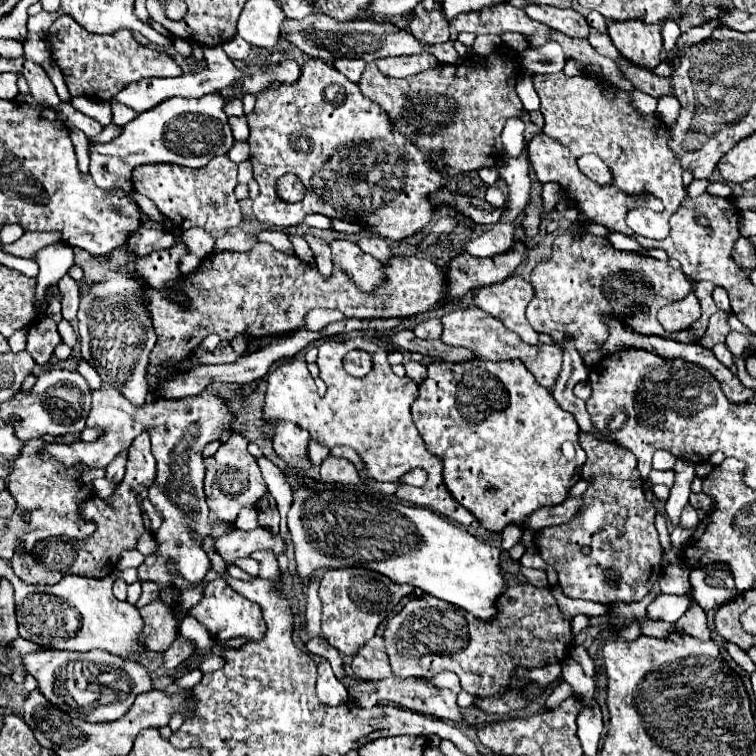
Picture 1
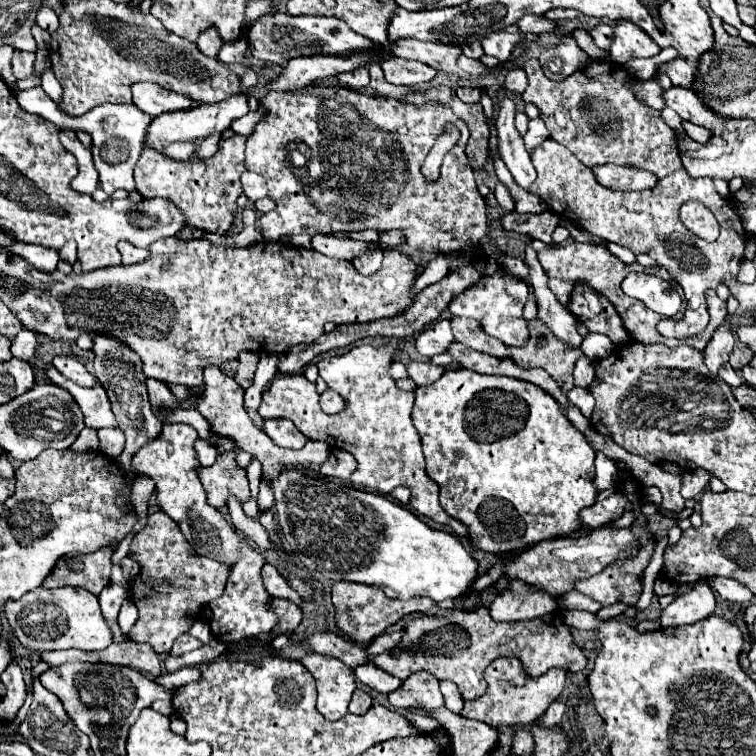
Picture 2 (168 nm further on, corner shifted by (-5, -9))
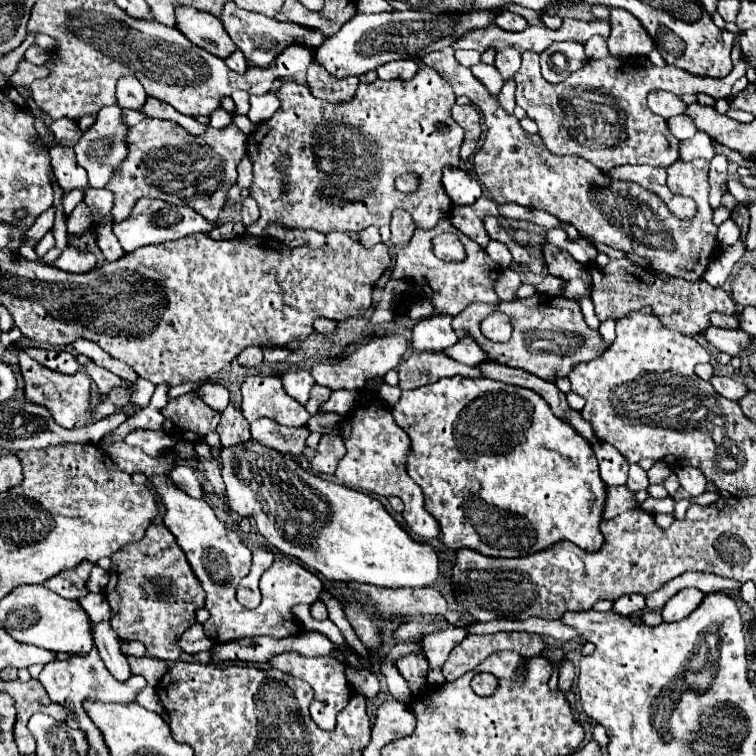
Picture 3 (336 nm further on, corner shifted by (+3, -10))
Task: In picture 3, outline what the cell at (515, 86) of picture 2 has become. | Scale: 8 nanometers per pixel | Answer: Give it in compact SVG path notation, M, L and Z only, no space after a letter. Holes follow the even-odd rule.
M501 50L495 56L495 66L501 72L503 80L513 78L515 72L519 70L519 66L521 66L521 52L517 52L517 50Z

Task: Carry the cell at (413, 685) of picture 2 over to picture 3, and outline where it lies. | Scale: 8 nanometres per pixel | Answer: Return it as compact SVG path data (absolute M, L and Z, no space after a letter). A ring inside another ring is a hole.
M405 654L397 662L399 674L407 680L413 694L419 694L425 690L425 674L427 674L427 658L423 654Z

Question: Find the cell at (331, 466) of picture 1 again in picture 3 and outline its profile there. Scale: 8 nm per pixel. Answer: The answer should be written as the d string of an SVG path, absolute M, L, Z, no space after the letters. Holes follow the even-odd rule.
M329 432L321 436L319 446L315 450L315 458L311 460L311 466L319 474L333 474L337 468L337 462L345 456L345 442L341 440L339 432Z

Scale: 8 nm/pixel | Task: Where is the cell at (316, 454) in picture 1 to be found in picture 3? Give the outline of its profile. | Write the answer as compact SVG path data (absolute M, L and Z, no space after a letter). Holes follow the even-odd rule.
M183 394L179 398L171 398L163 414L163 430L171 434L173 440L183 442L199 442L203 436L213 432L219 422L219 412L209 408L197 394Z

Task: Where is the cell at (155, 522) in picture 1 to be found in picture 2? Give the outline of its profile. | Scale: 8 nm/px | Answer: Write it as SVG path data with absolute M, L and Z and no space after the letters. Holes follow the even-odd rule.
M163 511L149 515L147 529L137 533L131 543L129 557L143 565L131 591L131 599L139 609L139 619L133 625L129 639L149 643L157 655L167 655L173 641L187 633L199 619L199 611L223 593L231 565L223 565L221 561L211 561L209 557L195 553L175 521L171 521Z

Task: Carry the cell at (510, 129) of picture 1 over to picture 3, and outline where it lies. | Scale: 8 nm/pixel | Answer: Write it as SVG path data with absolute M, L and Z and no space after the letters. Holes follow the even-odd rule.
M507 80L507 82L503 84L497 100L499 100L499 104L501 104L509 114L513 114L513 108L515 108L515 82L513 82L513 80Z

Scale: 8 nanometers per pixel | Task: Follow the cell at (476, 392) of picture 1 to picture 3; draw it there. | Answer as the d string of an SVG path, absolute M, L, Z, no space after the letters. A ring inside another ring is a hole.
M453 376L453 378L443 378L435 384L421 386L417 390L403 392L401 400L391 408L391 414L393 414L395 424L401 426L411 440L411 452L409 452L407 462L405 462L407 474L421 486L423 496L425 496L425 510L437 520L437 524L441 528L441 542L447 548L451 548L451 550L471 548L483 556L519 558L519 556L527 556L527 554L537 554L539 550L547 550L547 548L551 548L563 540L573 542L587 552L595 552L595 550L599 550L599 546L603 546L603 534L599 530L599 524L603 520L607 484L599 476L595 452L593 452L591 444L583 436L579 436L567 422L557 418L551 412L551 408L547 406L547 402L539 394L535 394L533 390L505 384L505 382L497 382L491 378L473 380L473 378Z

